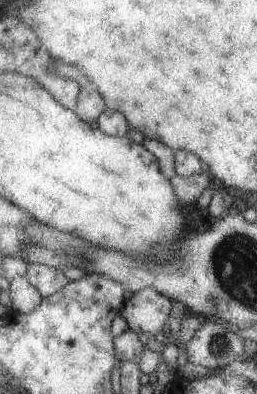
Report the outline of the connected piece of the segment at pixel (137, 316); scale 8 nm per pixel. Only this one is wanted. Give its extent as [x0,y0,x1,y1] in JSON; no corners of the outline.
[123,287,174,337]

